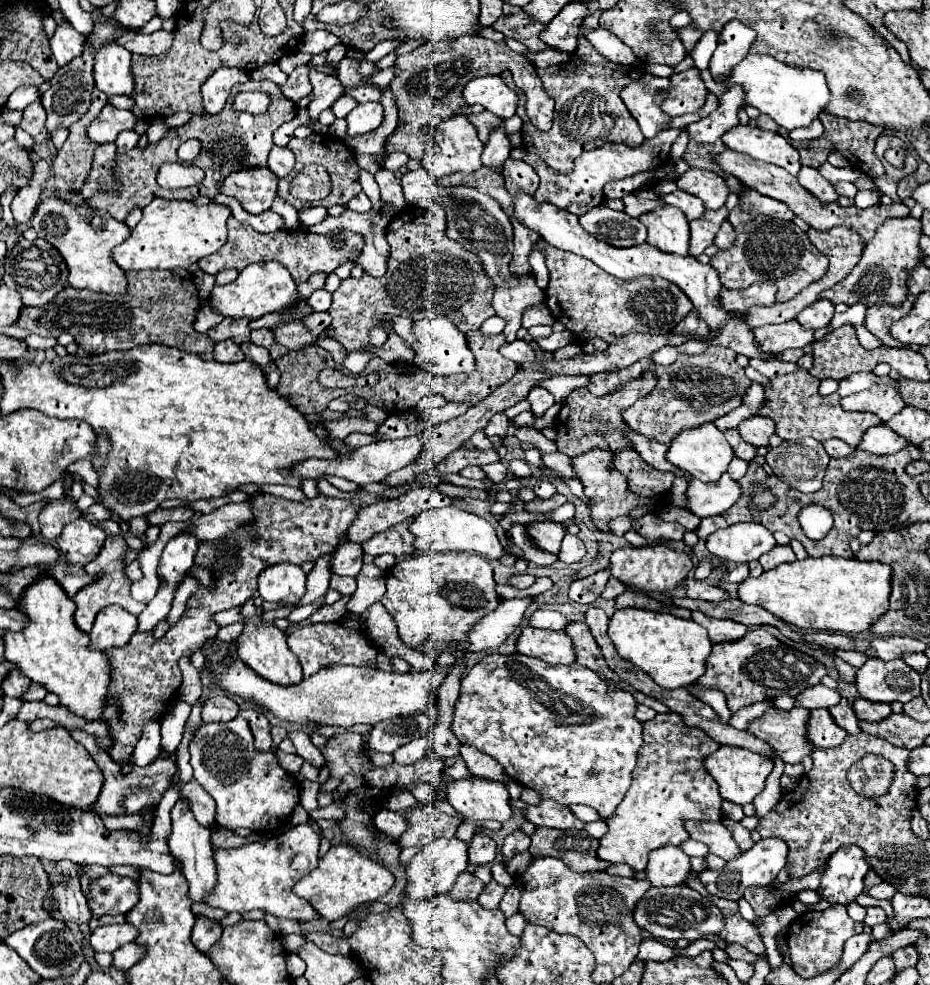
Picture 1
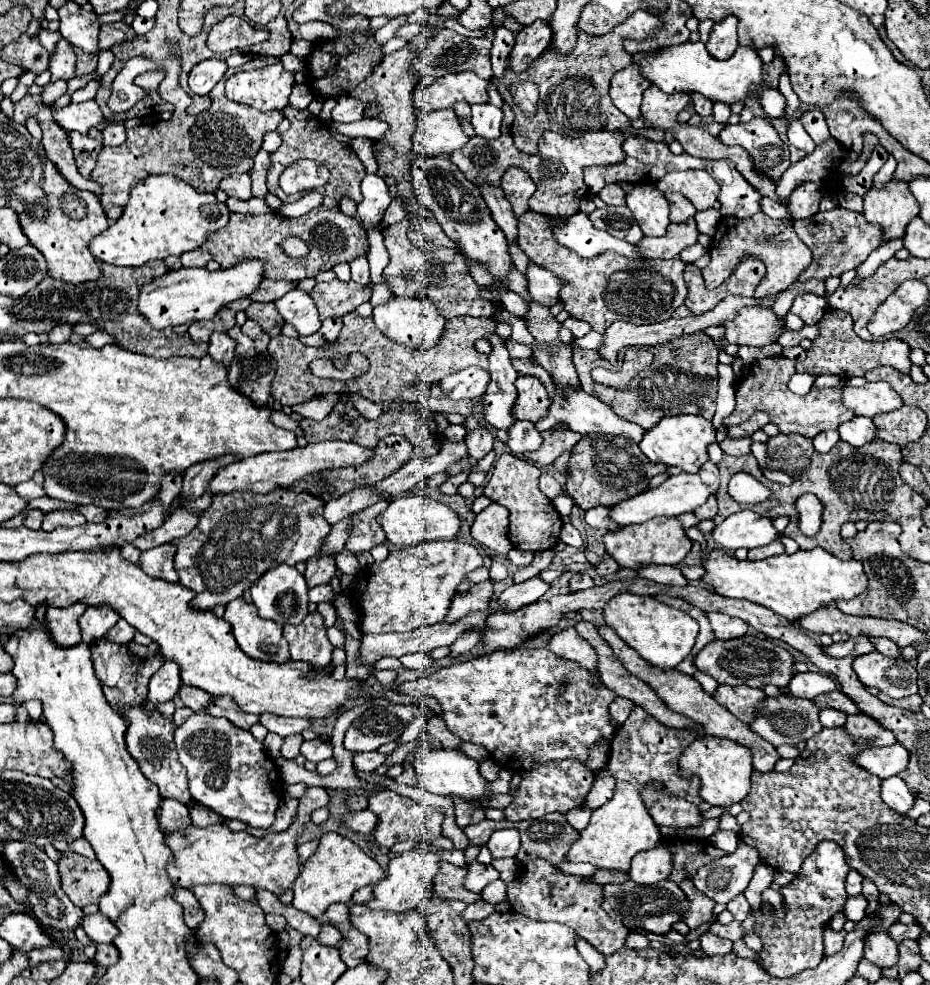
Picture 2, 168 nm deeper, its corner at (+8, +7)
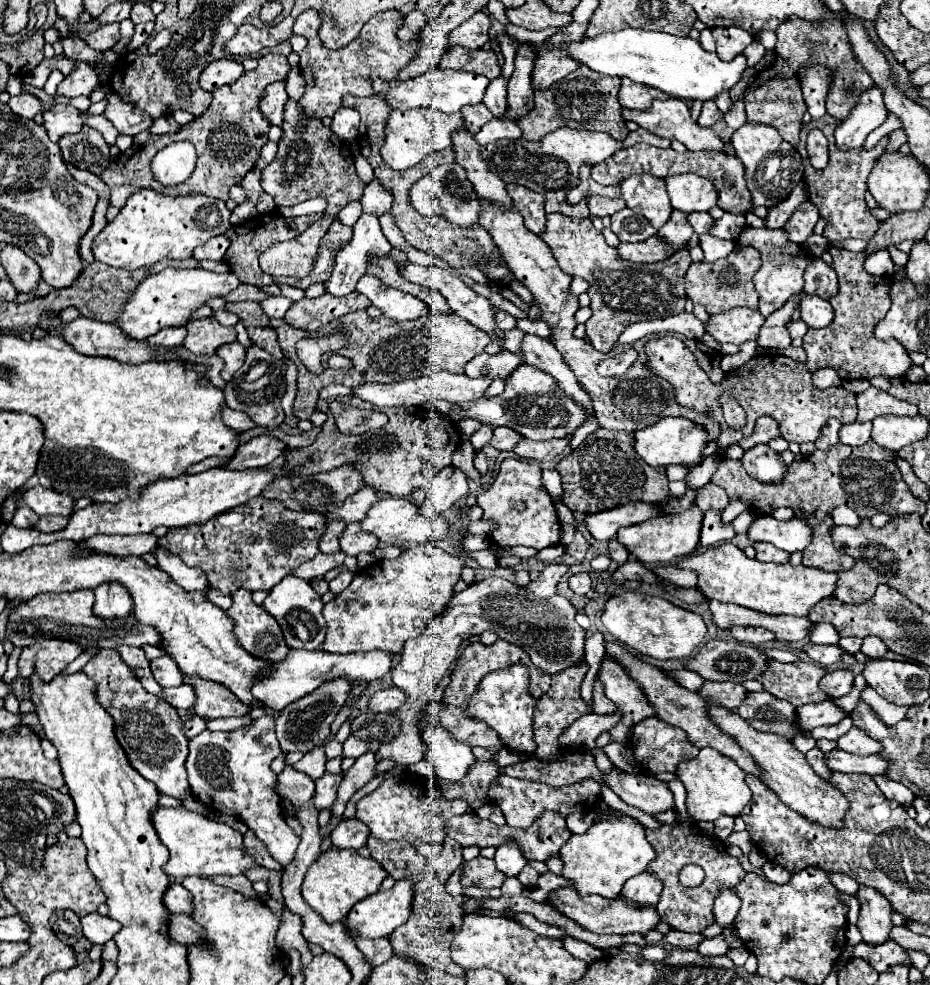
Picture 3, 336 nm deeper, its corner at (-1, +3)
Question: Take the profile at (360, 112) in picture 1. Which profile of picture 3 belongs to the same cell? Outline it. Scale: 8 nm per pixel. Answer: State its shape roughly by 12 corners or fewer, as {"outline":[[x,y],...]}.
{"outline":[[340,108],[332,132],[346,142],[358,136],[360,114]]}

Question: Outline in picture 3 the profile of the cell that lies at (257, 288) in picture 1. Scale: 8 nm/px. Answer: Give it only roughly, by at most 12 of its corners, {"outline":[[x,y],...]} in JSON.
{"outline":[[166,268],[134,290],[116,322],[134,340],[186,326],[232,272]]}

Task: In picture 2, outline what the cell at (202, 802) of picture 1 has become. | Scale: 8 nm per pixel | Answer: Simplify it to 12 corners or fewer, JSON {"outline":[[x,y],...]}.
{"outline":[[143,706],[123,718],[127,750],[161,798],[189,804],[173,722]]}

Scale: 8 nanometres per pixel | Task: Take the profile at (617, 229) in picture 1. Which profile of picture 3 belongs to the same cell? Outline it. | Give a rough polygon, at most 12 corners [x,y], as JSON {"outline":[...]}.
{"outline":[[630,208],[612,214],[610,228],[622,242],[644,242],[656,234]]}

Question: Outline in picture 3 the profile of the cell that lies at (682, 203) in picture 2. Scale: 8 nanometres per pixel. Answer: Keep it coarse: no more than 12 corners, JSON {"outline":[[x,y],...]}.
{"outline":[[674,210],[658,234],[676,248],[694,232],[688,214]]}

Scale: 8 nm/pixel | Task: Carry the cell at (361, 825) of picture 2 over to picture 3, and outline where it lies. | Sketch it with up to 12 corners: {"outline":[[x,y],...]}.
{"outline":[[342,820],[332,830],[336,848],[362,848],[370,828],[356,820]]}

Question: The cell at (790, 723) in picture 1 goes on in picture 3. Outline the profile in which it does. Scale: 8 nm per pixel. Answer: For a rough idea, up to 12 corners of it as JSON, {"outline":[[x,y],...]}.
{"outline":[[706,682],[698,694],[734,710],[748,690],[732,682]]}

